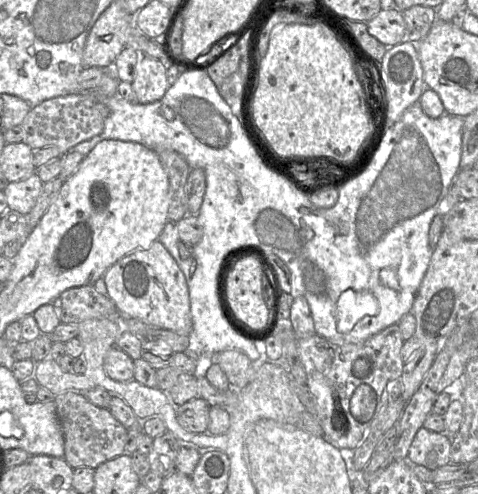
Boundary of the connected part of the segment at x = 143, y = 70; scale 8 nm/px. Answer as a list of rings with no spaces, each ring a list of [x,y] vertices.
[[[140,58],[136,76],[131,82],[137,103],[152,103],[164,96],[169,88],[166,77],[167,67],[167,64],[156,58]]]

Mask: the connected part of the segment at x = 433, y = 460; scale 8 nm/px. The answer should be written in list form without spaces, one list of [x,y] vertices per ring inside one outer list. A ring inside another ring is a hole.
[[[421,427],[412,441],[406,459],[434,471],[451,462],[450,449],[450,436]]]

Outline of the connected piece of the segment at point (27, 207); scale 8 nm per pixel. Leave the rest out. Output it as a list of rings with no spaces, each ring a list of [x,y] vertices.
[[[36,173],[26,179],[6,183],[2,190],[6,196],[8,209],[28,214],[34,207],[43,184]]]

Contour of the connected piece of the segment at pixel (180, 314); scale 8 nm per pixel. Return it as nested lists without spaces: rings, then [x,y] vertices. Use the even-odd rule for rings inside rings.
[[[154,241],[148,248],[135,250],[112,265],[103,276],[107,295],[115,303],[123,317],[136,318],[149,326],[174,331],[181,335],[192,333],[192,317],[186,277],[176,260],[159,241]]]

